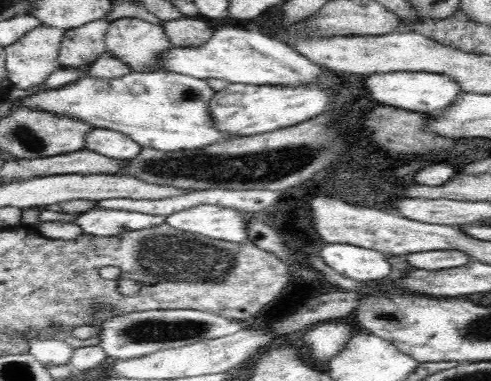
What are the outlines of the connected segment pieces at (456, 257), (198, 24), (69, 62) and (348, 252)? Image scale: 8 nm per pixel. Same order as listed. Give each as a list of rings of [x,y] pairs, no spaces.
[[[429,250],[407,256],[407,261],[422,270],[443,270],[462,267],[471,262],[470,256],[462,250]]]
[[[202,16],[177,18],[161,21],[162,28],[166,31],[170,42],[178,47],[200,46],[212,35],[212,28]]]
[[[96,19],[75,29],[65,30],[59,50],[59,64],[62,68],[85,69],[98,62],[106,51],[106,33],[110,21]]]
[[[326,243],[319,252],[328,265],[339,274],[359,282],[382,281],[391,273],[384,253],[361,246]]]

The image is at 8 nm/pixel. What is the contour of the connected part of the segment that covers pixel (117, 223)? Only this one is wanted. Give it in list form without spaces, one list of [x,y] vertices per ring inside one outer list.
[[[90,209],[76,218],[76,223],[86,234],[94,236],[118,236],[122,232],[158,226],[167,216],[154,216],[126,210]]]

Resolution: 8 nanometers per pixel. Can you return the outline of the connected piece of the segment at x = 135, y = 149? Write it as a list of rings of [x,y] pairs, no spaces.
[[[95,127],[86,134],[84,147],[98,154],[121,160],[130,160],[140,154],[140,146],[132,137],[107,128]]]

